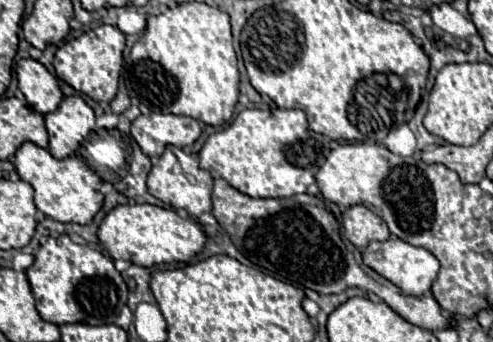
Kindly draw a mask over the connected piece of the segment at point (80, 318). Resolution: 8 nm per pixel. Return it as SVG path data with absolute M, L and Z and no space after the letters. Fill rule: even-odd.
M68 234L48 238L36 252L34 264L26 270L36 310L42 320L52 324L84 322L84 324L114 324L120 310L126 306L126 284L114 268L112 258L90 248L74 244Z

